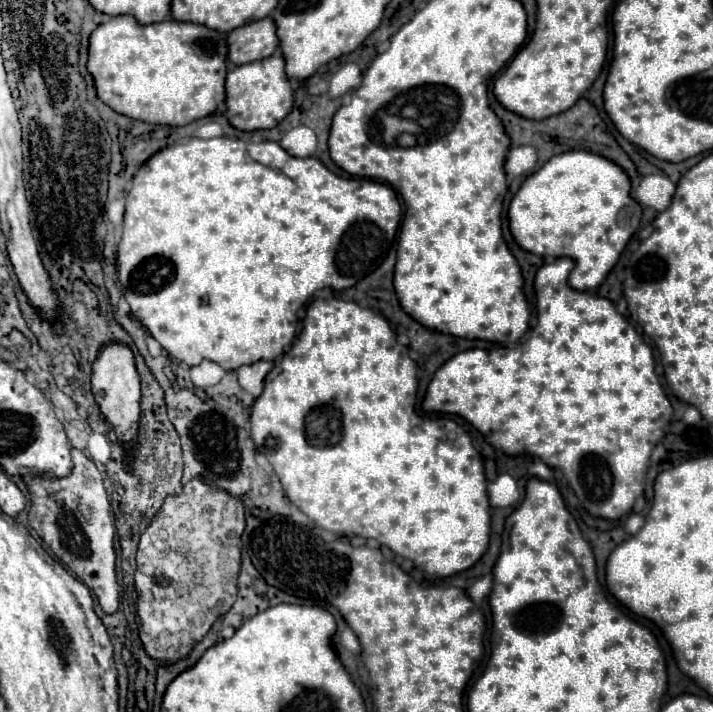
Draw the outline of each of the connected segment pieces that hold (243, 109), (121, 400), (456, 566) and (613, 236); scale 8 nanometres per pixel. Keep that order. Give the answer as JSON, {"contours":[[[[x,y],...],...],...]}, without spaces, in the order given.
{"contours":[[[[281,54],[241,64],[227,74],[227,110],[225,116],[239,130],[275,128],[293,110],[293,86],[285,74],[285,60]]],[[[117,340],[103,344],[93,362],[91,384],[95,400],[101,406],[101,412],[105,414],[107,422],[115,426],[115,432],[123,442],[133,444],[137,440],[137,424],[141,414],[141,390],[139,390],[139,374],[135,368],[135,356],[131,348]]],[[[319,298],[311,302],[307,308],[307,316],[303,320],[303,332],[293,348],[275,364],[275,368],[267,374],[265,390],[255,400],[251,408],[251,438],[253,444],[269,458],[279,482],[283,484],[289,500],[305,512],[319,528],[337,532],[337,534],[357,534],[363,538],[375,538],[395,554],[415,560],[425,570],[427,578],[447,578],[457,572],[471,568],[487,550],[489,534],[491,534],[491,518],[489,518],[489,500],[487,500],[487,480],[483,458],[475,450],[469,434],[451,418],[445,416],[419,416],[415,410],[417,402],[417,364],[409,358],[409,348],[397,344],[397,334],[391,330],[389,322],[375,314],[369,308],[363,308],[355,302],[345,300],[325,300]]],[[[587,150],[553,156],[543,168],[525,178],[525,184],[509,204],[509,228],[523,250],[539,256],[569,256],[575,260],[575,268],[569,276],[569,284],[575,290],[593,290],[607,278],[629,238],[639,228],[641,216],[643,208],[631,198],[631,178],[627,172],[619,164]]]]}

